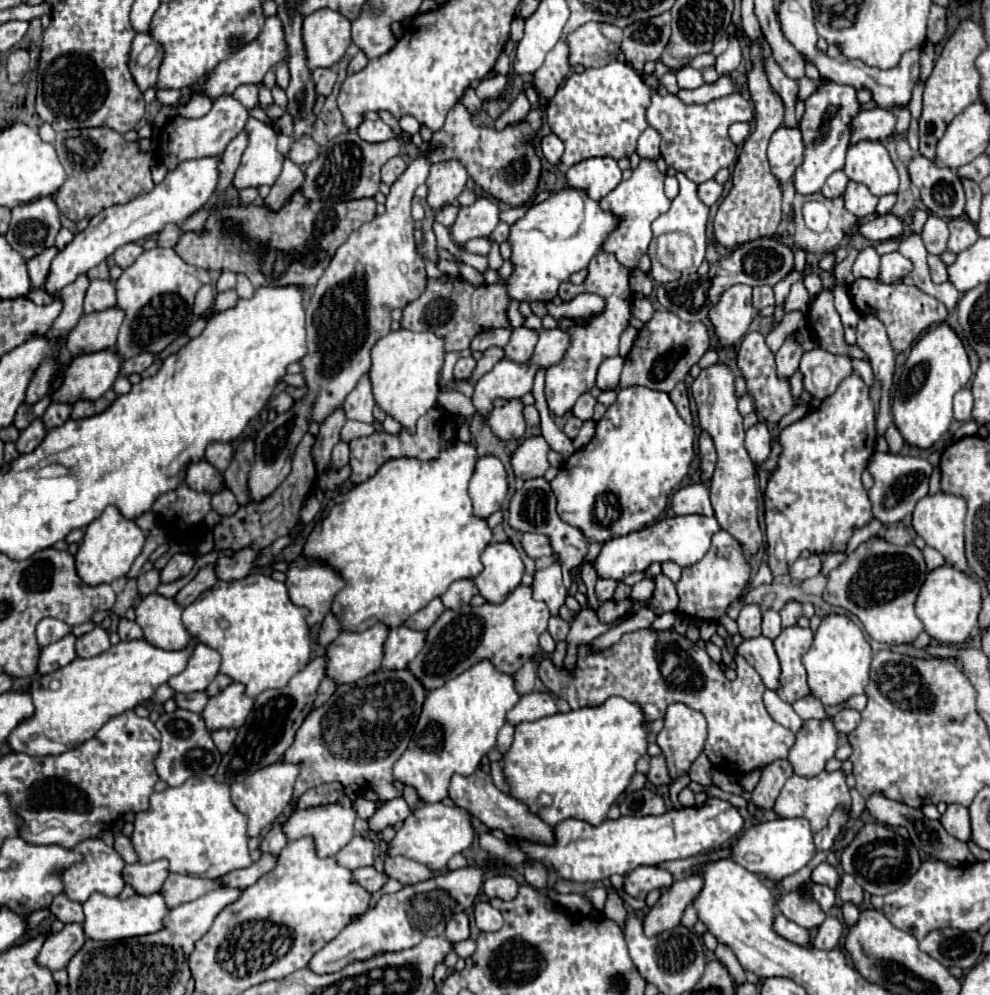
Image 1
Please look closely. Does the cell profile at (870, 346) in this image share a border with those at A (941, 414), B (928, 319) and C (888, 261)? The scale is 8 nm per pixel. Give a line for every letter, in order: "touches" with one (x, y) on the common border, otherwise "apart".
A: touches (891, 398)
B: touches (886, 330)
C: apart

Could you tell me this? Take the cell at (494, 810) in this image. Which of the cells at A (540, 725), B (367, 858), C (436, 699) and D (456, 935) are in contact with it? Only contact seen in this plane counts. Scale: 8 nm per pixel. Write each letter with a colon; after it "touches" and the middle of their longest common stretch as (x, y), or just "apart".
A: touches (532, 811)
B: apart
C: touches (460, 774)
D: apart

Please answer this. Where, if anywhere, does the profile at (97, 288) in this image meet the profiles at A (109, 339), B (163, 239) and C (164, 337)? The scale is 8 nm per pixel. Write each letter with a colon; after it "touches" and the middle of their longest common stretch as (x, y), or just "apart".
A: touches (99, 310)
B: apart
C: touches (115, 293)

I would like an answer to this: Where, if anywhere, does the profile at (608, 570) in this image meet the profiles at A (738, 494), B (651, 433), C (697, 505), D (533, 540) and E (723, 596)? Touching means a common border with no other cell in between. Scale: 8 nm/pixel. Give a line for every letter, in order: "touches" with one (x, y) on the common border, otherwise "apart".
A: touches (717, 522)
B: touches (635, 530)
C: touches (693, 513)
D: apart
E: touches (706, 551)

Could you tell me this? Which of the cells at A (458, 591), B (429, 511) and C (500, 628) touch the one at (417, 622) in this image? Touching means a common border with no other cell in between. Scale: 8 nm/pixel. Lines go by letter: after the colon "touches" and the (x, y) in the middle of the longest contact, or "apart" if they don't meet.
A: touches (442, 603)
B: touches (421, 608)
C: touches (436, 619)

